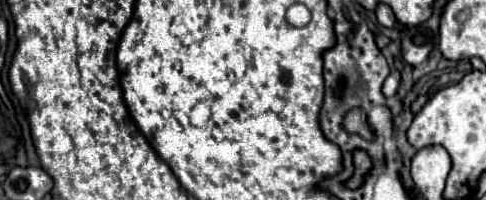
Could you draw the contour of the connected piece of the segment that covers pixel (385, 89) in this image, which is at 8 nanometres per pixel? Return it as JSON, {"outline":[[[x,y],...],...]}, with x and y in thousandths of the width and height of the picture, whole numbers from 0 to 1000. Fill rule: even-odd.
{"outline":[[[807,350],[786,430],[786,460],[794,490],[800,490],[817,465],[823,425],[823,395],[823,360],[817,350]]]}

